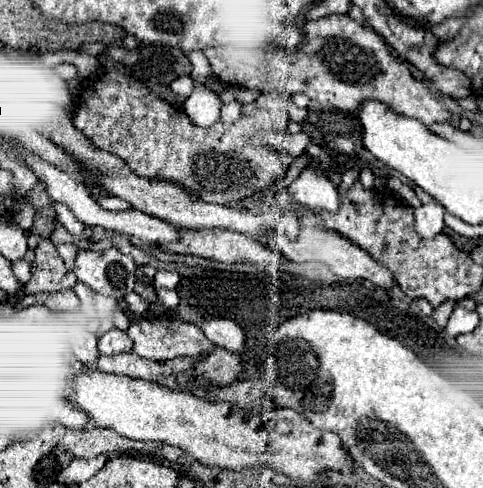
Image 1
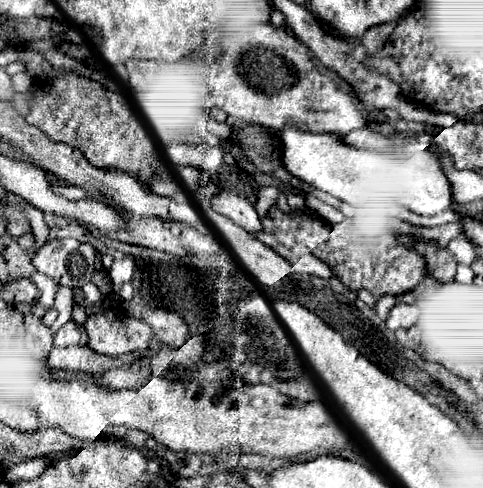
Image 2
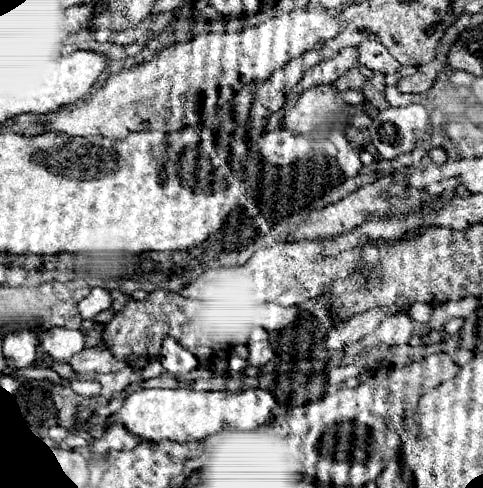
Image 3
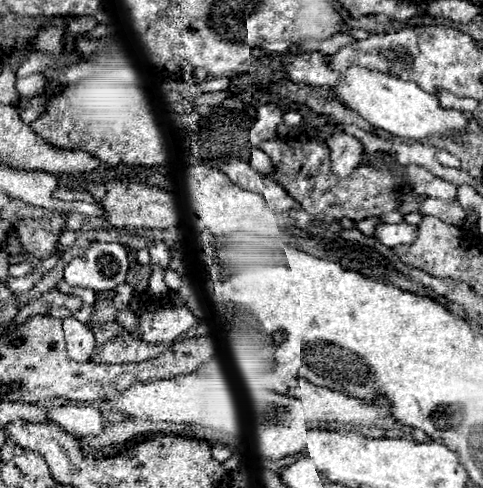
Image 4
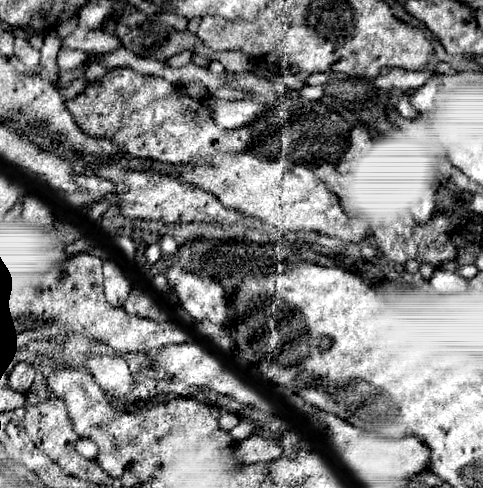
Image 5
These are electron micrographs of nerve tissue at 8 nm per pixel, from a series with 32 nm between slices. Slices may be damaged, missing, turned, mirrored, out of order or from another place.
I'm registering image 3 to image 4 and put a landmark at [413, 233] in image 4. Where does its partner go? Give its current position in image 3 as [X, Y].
[84, 307]

